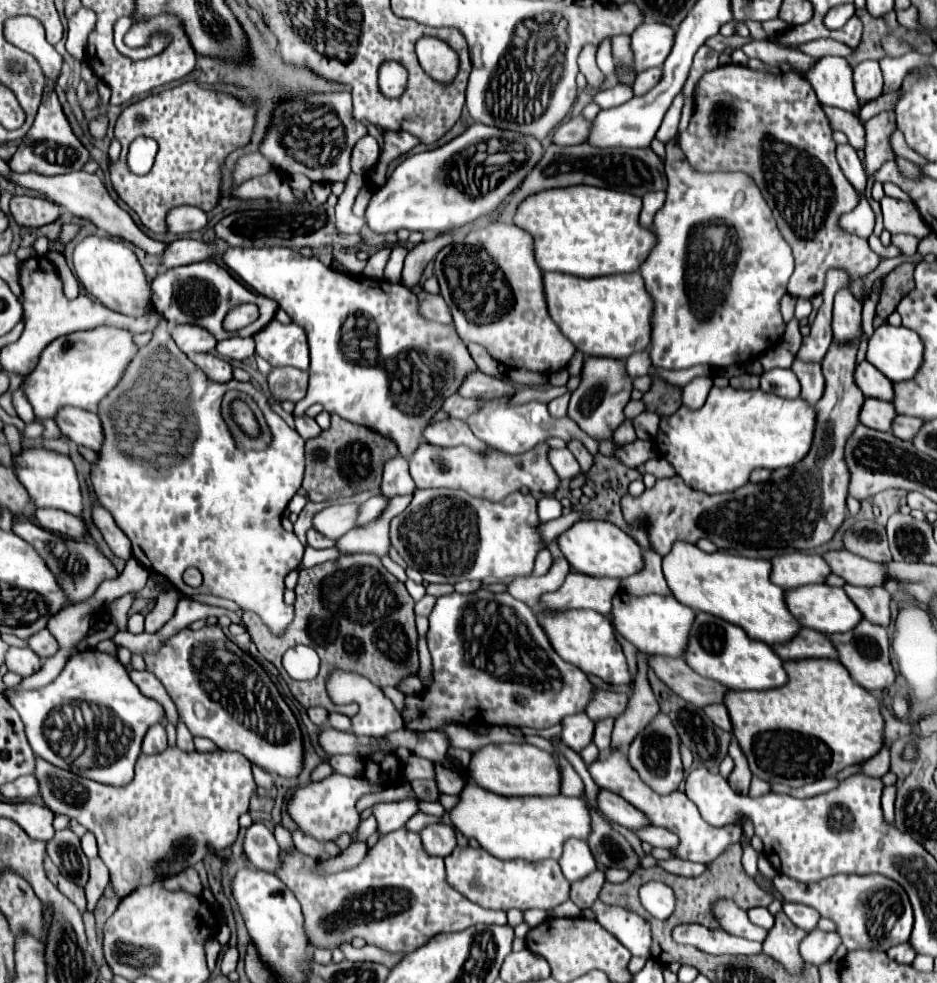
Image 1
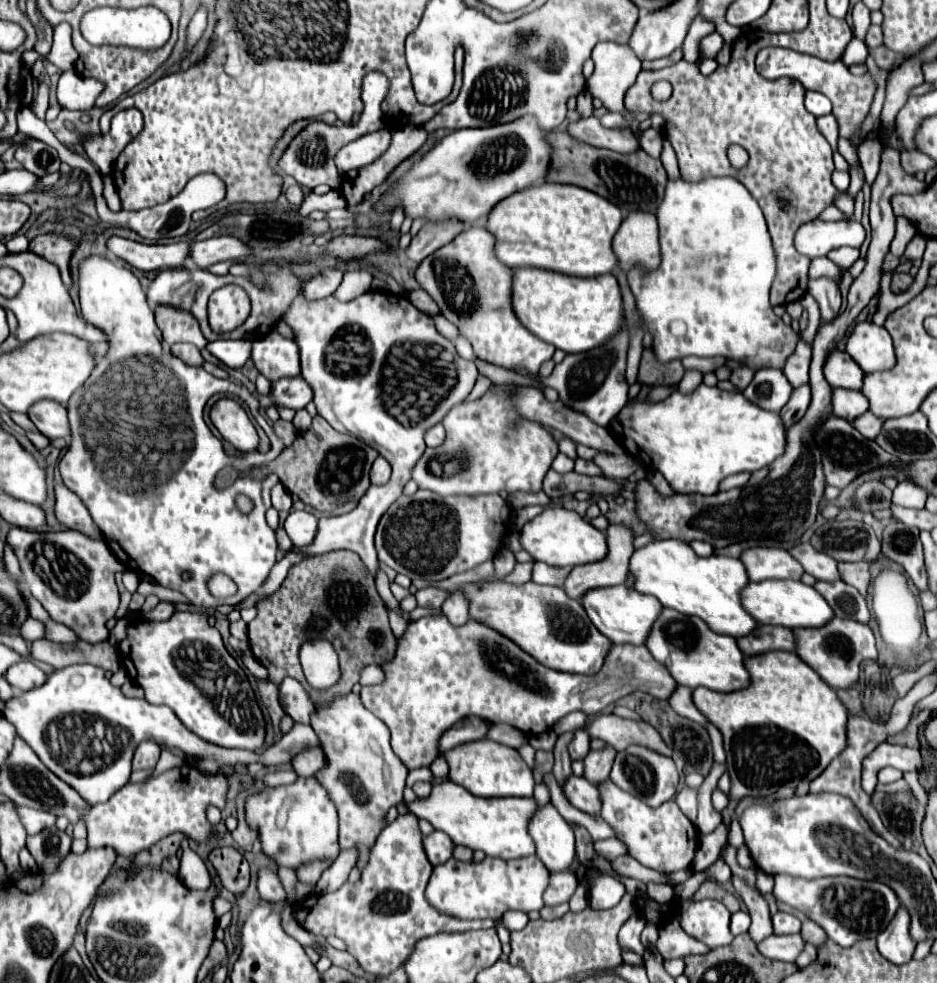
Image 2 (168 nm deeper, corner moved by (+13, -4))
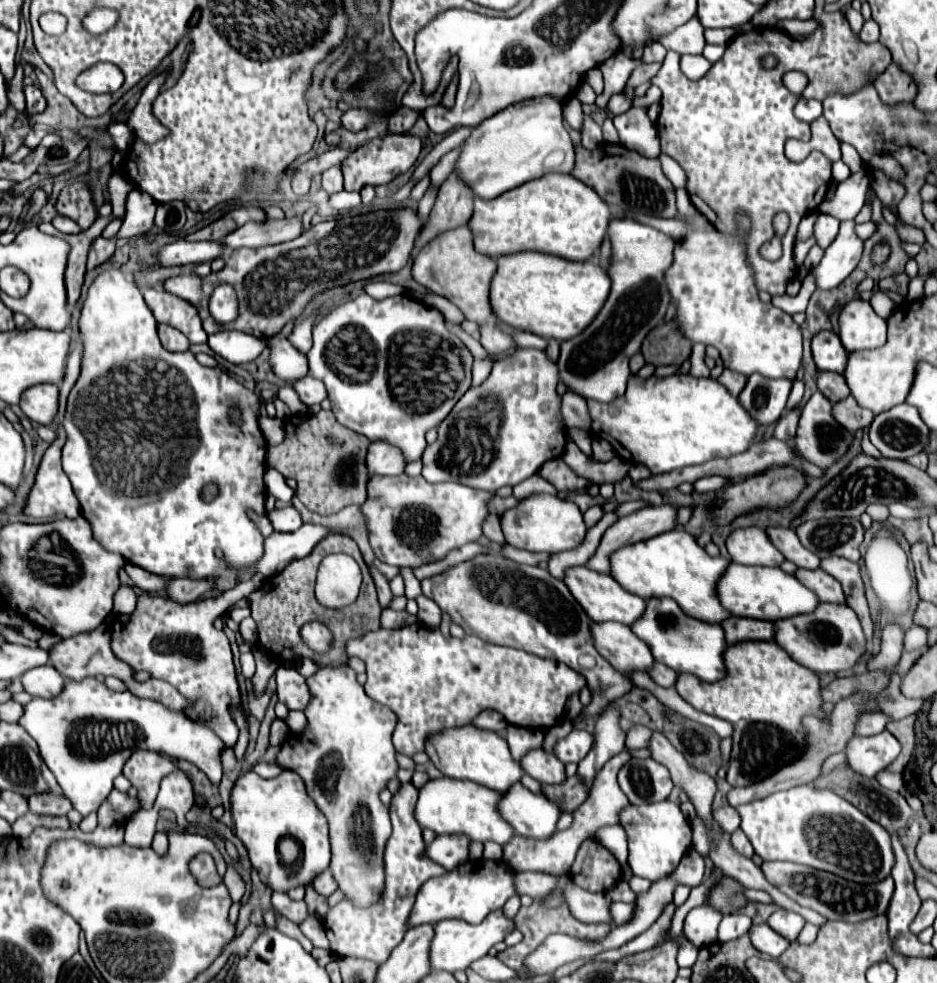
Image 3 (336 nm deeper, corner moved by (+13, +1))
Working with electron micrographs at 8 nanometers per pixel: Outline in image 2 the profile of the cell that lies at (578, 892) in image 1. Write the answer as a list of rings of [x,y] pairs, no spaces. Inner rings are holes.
[[[571,871],[551,873],[549,889],[545,889],[545,905],[559,905],[571,899],[577,889],[577,877]]]

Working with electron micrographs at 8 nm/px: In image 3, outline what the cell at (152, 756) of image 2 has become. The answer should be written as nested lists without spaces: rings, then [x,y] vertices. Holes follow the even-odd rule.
[[[137,750],[125,762],[123,774],[131,780],[133,786],[137,786],[139,800],[145,800],[145,804],[153,806],[159,792],[159,782],[175,770],[175,762],[171,758],[165,758],[161,752]]]

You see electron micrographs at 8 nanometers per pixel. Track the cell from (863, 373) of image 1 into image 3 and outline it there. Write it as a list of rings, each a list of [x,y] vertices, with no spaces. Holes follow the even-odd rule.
[[[819,332],[813,338],[811,348],[813,348],[813,360],[817,364],[817,370],[837,372],[837,374],[845,372],[849,354],[835,332]]]

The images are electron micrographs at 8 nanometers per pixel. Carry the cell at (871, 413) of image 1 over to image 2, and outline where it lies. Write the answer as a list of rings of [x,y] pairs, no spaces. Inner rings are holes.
[[[833,389],[833,413],[841,419],[853,421],[861,413],[869,409],[867,399],[861,395],[861,391],[851,389]]]

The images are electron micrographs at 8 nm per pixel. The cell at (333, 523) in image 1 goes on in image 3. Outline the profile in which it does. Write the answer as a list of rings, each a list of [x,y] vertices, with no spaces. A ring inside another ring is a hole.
[[[293,506],[275,508],[275,510],[267,512],[267,516],[271,518],[271,524],[277,532],[295,532],[303,526],[303,518]]]

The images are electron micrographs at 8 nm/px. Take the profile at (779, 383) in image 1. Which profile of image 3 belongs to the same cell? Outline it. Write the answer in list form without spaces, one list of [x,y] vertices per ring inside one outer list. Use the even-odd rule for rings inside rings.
[[[761,374],[747,378],[747,386],[739,394],[743,408],[761,424],[773,424],[785,410],[787,396],[791,392],[791,380],[775,380]]]

